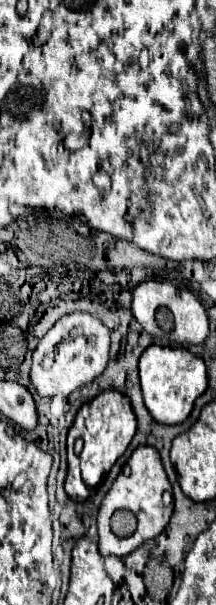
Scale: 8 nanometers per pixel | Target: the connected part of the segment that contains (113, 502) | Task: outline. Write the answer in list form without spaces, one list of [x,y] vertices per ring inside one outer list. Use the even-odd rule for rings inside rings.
[[[138,446],[134,450],[134,454],[130,456],[130,460],[126,462],[126,466],[122,468],[122,472],[118,474],[118,478],[114,480],[112,488],[104,496],[104,500],[100,504],[100,510],[98,510],[98,536],[100,536],[98,548],[100,548],[102,556],[110,556],[110,554],[126,556],[132,550],[136,550],[138,546],[142,546],[148,538],[156,538],[168,526],[172,508],[162,504],[164,490],[170,490],[170,482],[166,478],[164,466],[160,462],[158,450],[152,448],[152,446]],[[120,508],[132,510],[138,518],[138,526],[136,526],[134,534],[130,534],[126,538],[120,538],[110,530],[110,516]]]

